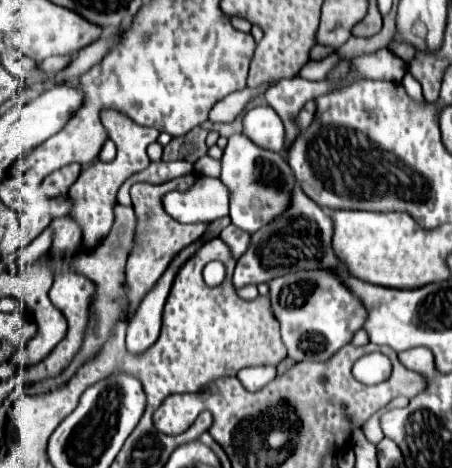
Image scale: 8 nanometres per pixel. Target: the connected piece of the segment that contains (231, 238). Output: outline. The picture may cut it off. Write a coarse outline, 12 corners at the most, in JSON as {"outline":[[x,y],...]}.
{"outline":[[234,224],[218,234],[240,258],[250,244],[250,234]]}

